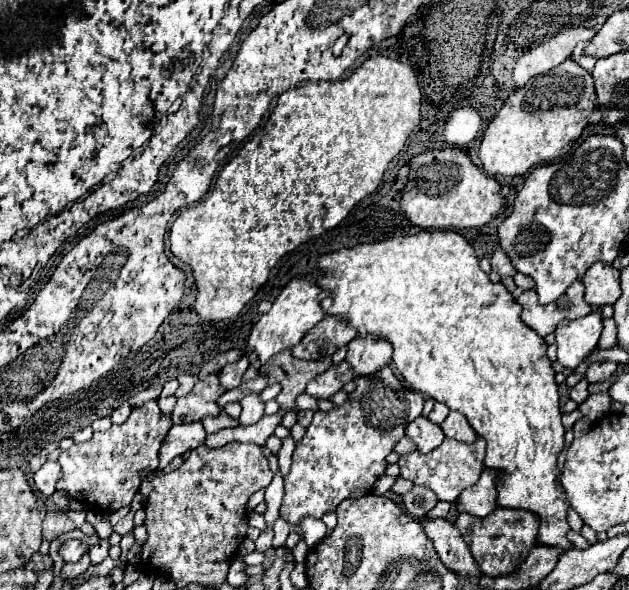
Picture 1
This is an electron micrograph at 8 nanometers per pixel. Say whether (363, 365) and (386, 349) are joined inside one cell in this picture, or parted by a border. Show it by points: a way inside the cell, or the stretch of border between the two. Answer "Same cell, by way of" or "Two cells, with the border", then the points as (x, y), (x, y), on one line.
Same cell, by way of (375, 361)

